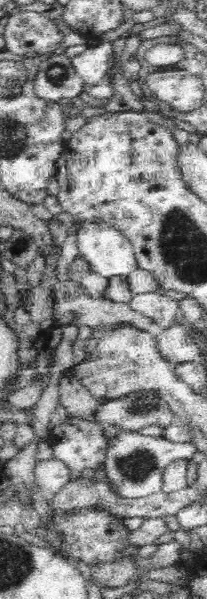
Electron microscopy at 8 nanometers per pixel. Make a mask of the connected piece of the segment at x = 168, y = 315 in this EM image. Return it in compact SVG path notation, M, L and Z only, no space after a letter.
M157 292L134 294L129 303L136 312L155 319L162 330L175 324L178 317L177 301Z

